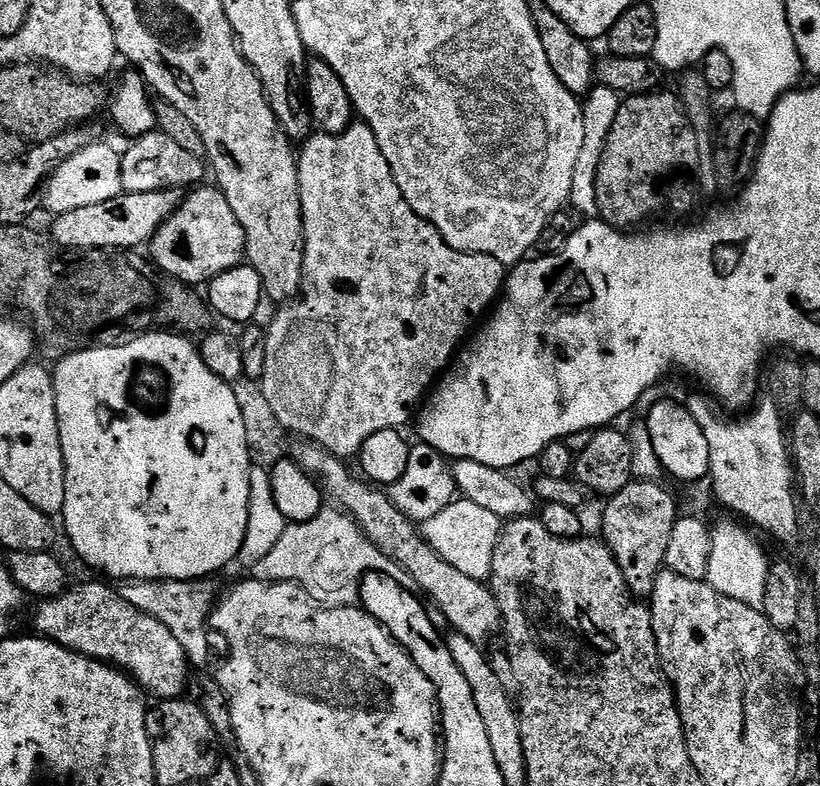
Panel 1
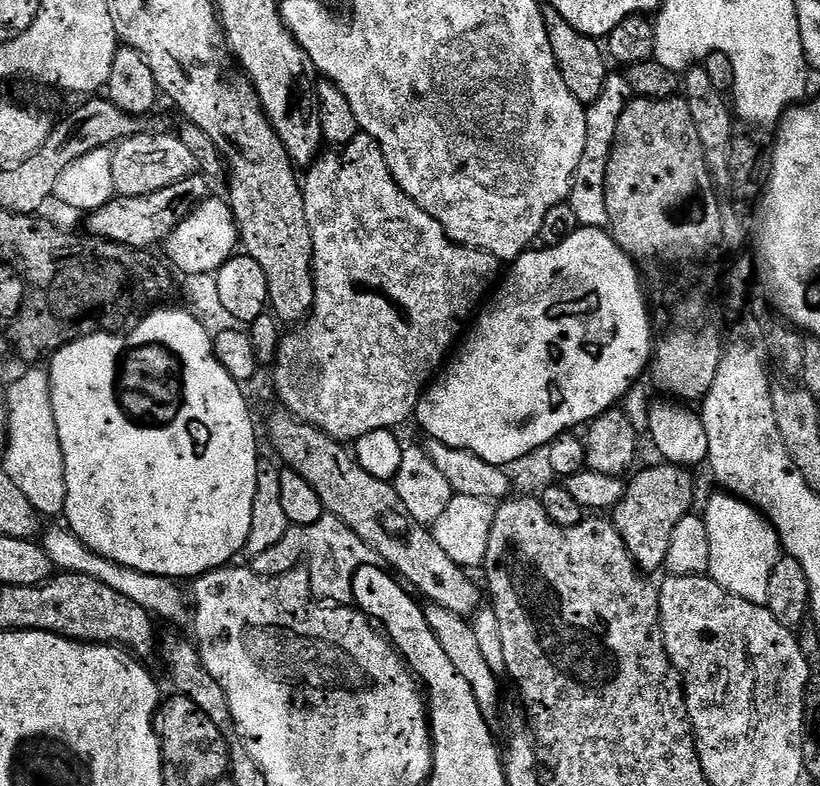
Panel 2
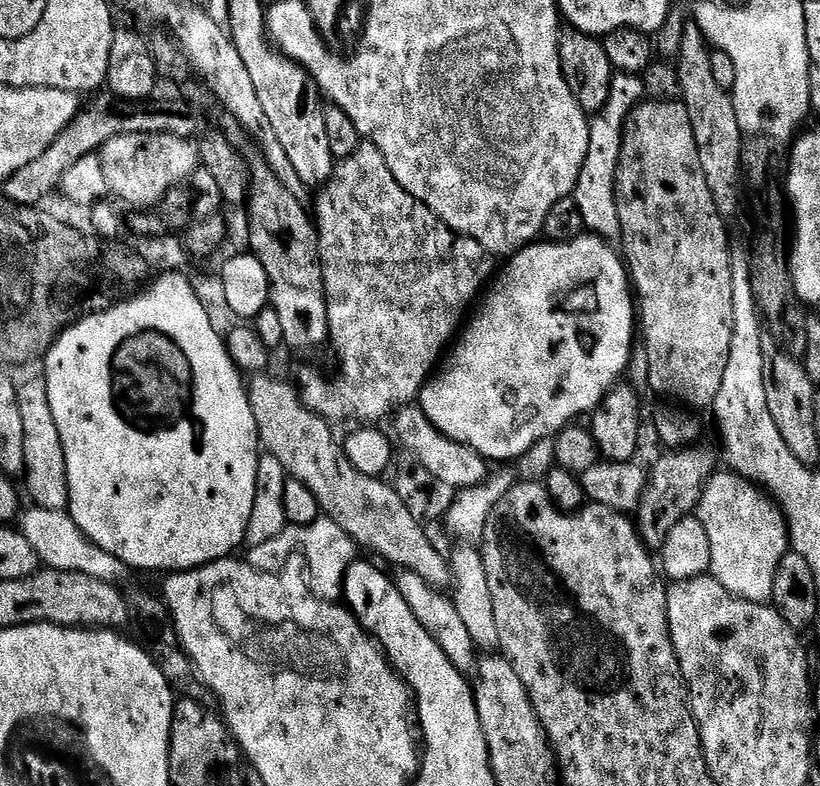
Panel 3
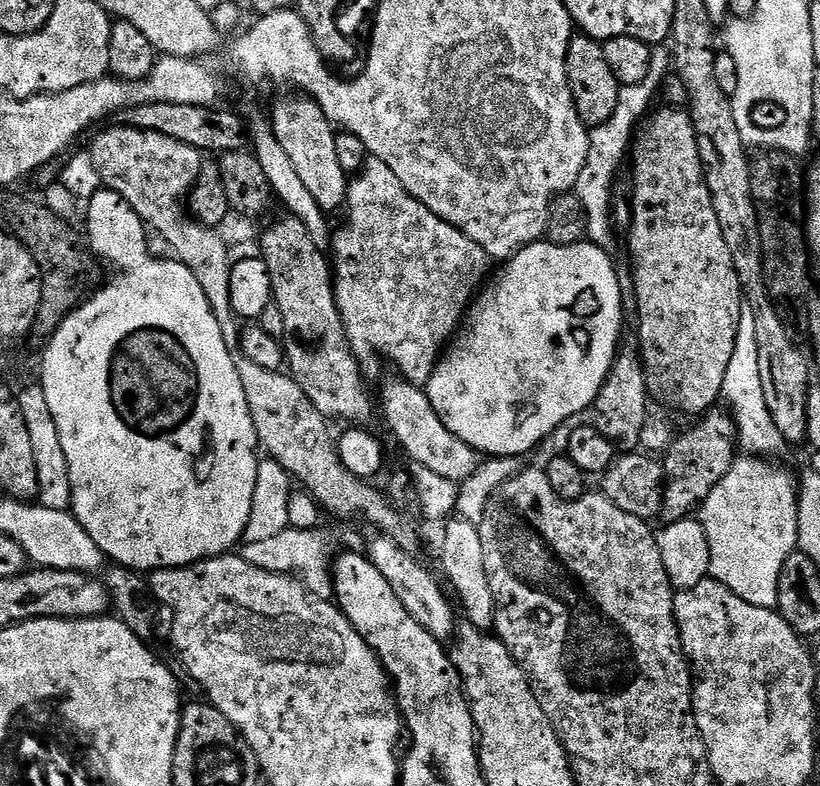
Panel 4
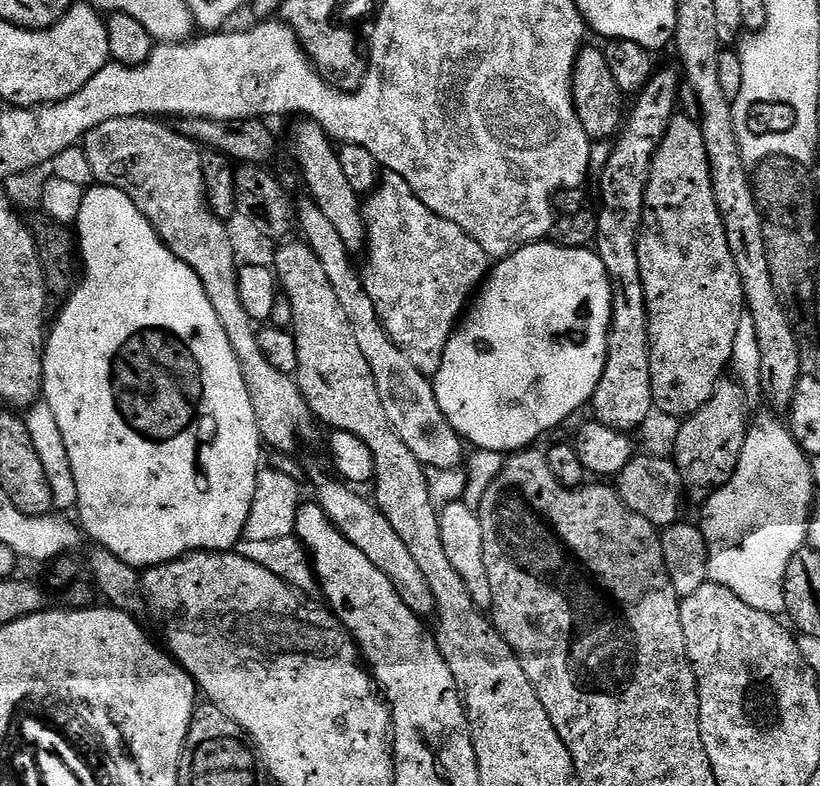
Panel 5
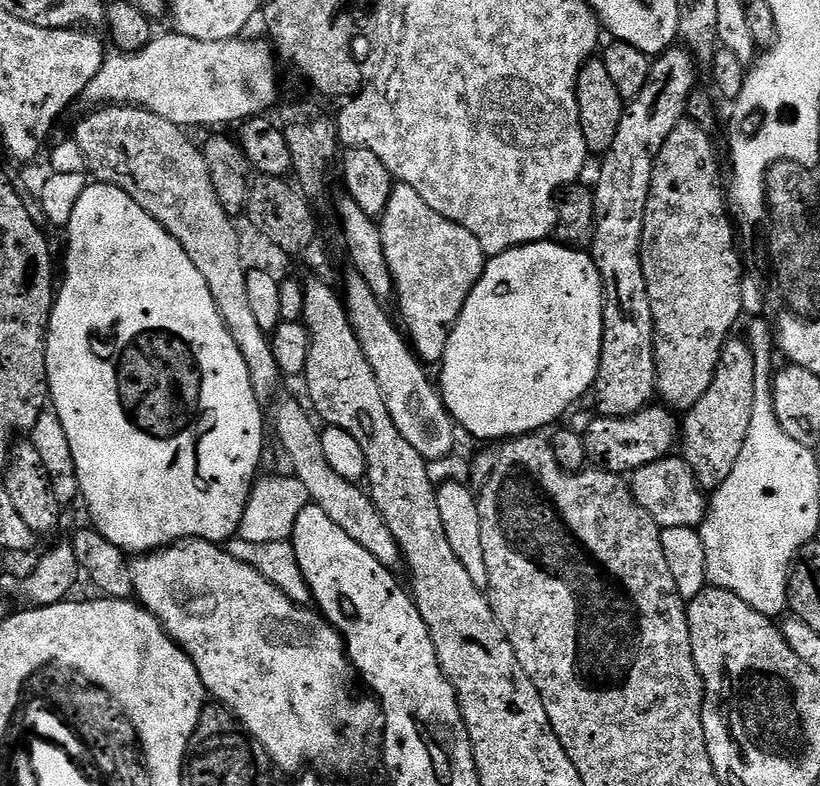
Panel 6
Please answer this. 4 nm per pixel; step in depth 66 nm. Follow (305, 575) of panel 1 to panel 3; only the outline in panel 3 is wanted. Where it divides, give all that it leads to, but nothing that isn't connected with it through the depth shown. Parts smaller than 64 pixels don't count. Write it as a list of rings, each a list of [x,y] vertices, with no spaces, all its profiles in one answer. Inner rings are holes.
[[[319,518],[309,526],[292,526],[283,536],[270,538],[270,542],[262,542],[262,546],[247,549],[246,563],[260,572],[279,573],[280,568],[299,548],[316,548],[316,592],[315,595],[325,602],[336,602],[344,595],[344,579],[349,568],[357,563],[358,545],[330,518]]]

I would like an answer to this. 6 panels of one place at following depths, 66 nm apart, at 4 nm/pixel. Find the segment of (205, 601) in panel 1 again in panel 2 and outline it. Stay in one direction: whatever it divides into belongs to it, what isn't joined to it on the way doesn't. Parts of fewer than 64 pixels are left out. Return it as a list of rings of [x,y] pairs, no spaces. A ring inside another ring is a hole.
[[[67,527],[52,528],[47,532],[48,529],[43,533],[42,543],[46,554],[60,572],[77,572],[90,578],[98,578],[98,582],[110,586],[110,590],[130,598],[130,602],[138,602],[138,606],[142,606],[142,610],[146,610],[148,615],[157,621],[165,620],[168,624],[180,624],[184,619],[184,623],[189,619],[190,604],[186,599],[185,589],[183,592],[176,585],[179,583],[175,579],[158,574],[142,574],[142,570],[127,568],[118,562],[102,558],[97,552],[87,548]]]

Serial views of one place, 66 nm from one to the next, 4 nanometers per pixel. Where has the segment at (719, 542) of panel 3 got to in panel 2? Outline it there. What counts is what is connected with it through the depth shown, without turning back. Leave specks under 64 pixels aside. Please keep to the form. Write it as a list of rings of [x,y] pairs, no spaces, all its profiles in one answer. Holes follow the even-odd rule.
[[[723,490],[709,498],[702,519],[710,534],[710,579],[746,602],[767,605],[770,574],[782,555],[776,528],[758,509]]]

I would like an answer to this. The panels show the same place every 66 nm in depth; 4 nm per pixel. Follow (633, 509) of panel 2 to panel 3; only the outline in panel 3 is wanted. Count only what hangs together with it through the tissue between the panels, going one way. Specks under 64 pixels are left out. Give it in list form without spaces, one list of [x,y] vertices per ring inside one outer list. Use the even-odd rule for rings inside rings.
[[[701,446],[689,450],[668,450],[664,457],[647,473],[648,485],[634,513],[634,523],[640,539],[649,549],[659,550],[666,542],[666,534],[678,526],[687,516],[699,509],[700,499],[708,481],[717,471],[716,460]]]

